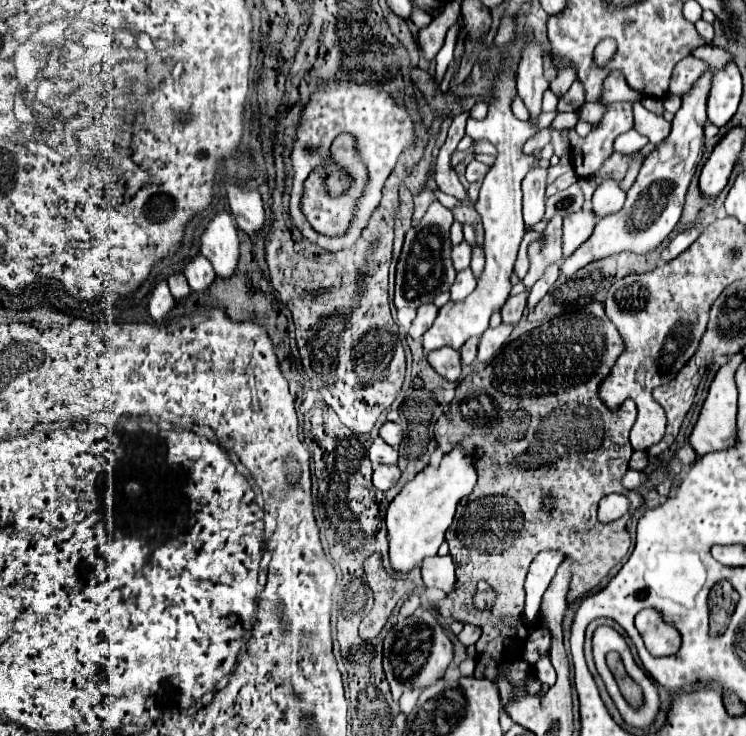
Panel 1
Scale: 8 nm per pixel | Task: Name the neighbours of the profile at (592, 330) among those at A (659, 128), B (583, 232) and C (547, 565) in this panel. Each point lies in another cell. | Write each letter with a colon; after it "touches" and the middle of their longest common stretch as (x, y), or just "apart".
A: apart
B: apart
C: touches (526, 574)

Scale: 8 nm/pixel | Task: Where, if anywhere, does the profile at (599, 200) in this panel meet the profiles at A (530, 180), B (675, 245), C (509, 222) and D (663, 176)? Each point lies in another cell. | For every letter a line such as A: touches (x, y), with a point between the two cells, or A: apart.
A: apart
B: apart
C: apart
D: touches (619, 209)

